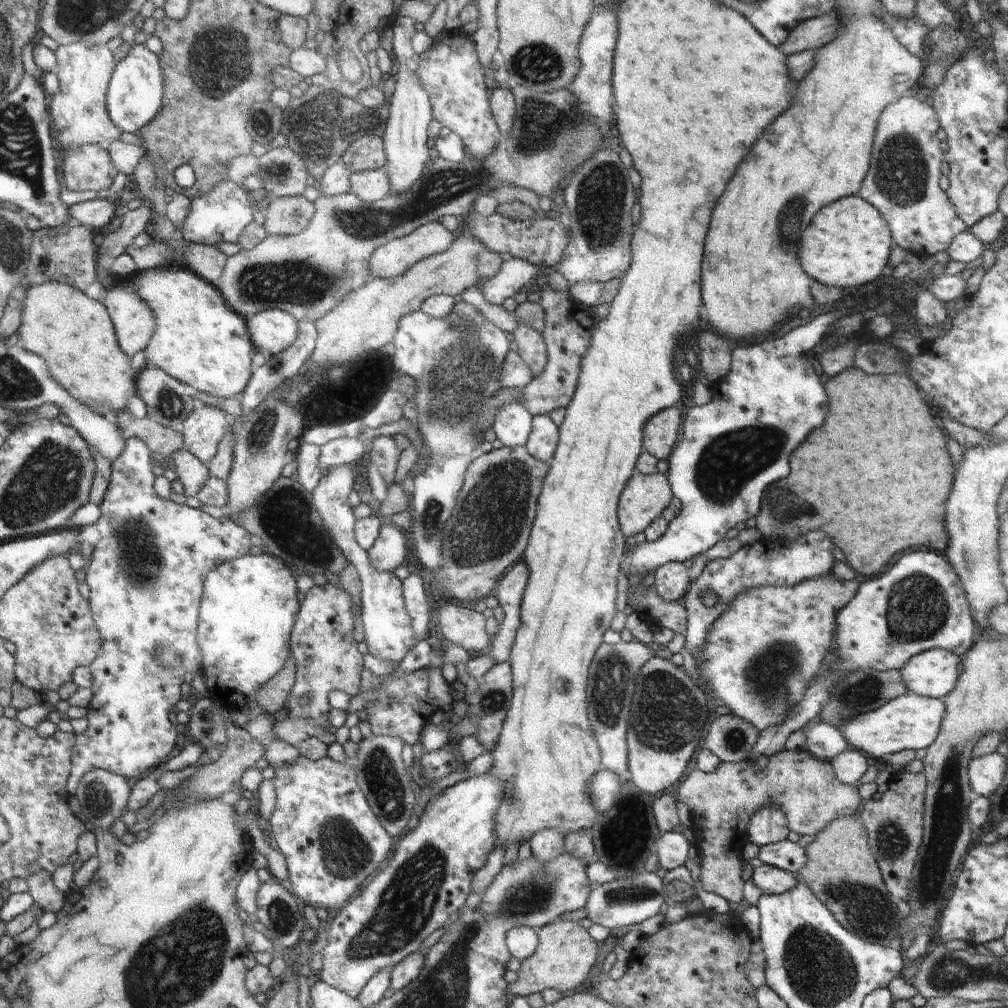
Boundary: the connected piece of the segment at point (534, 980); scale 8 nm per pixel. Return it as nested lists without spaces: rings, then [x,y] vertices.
[[[560,918],[558,921],[553,921],[551,925],[546,925],[536,931],[539,940],[536,951],[521,962],[522,965],[517,972],[518,980],[508,986],[506,994],[513,998],[516,996],[529,998],[532,995],[541,994],[548,988],[563,993],[572,992],[580,984],[584,984],[598,956],[596,942],[588,936],[586,928],[572,920]]]

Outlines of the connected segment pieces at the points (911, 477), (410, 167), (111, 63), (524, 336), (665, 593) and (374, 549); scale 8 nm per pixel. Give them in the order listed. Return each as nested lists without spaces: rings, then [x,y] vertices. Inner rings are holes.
[[[850,367],[832,378],[825,378],[825,386],[828,390],[828,422],[824,422],[824,426],[818,426],[808,442],[804,442],[804,446],[800,446],[800,450],[792,454],[792,474],[769,485],[763,495],[763,509],[757,519],[757,528],[763,539],[792,542],[818,528],[826,532],[832,538],[834,546],[842,550],[846,562],[852,566],[857,577],[866,579],[878,576],[878,572],[881,575],[886,562],[890,562],[890,558],[902,550],[930,548],[937,553],[942,552],[949,546],[948,532],[944,526],[946,498],[951,492],[952,482],[955,482],[952,480],[954,466],[946,450],[944,430],[938,426],[942,424],[942,420],[930,414],[928,402],[920,400],[918,388],[907,373],[868,375],[862,369]],[[878,492],[882,494],[880,506],[876,502]]]
[[[408,16],[396,18],[392,24],[394,38],[392,56],[394,59],[394,92],[390,98],[388,122],[384,128],[383,146],[386,148],[388,182],[391,183],[392,196],[402,196],[412,188],[412,182],[422,176],[422,172],[434,157],[431,140],[428,137],[428,126],[432,122],[432,110],[429,95],[418,80],[419,55],[412,48],[412,37],[417,32],[415,23]]]
[[[74,42],[62,45],[57,50],[59,58],[58,76],[61,82],[61,92],[51,104],[51,114],[58,132],[57,144],[67,152],[70,146],[81,146],[83,141],[97,142],[108,146],[120,141],[122,128],[114,122],[110,115],[109,91],[118,61],[114,52],[107,44],[101,46],[90,42]]]
[[[517,322],[516,330],[512,334],[514,335],[512,342],[516,346],[515,352],[522,356],[522,360],[528,364],[532,372],[532,377],[536,378],[546,366],[547,349],[543,334],[522,322]]]
[[[668,562],[661,565],[656,572],[655,588],[666,602],[680,600],[688,589],[688,574],[682,562]]]
[[[386,518],[382,520],[379,536],[367,554],[377,570],[394,573],[405,562],[407,550],[404,536],[390,518]]]

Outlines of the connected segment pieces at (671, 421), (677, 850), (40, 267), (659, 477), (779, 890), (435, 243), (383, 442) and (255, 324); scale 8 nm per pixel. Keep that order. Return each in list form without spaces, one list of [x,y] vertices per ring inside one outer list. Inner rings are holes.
[[[674,406],[656,414],[644,426],[643,449],[648,450],[658,461],[667,461],[678,440],[680,424],[680,412]]]
[[[669,831],[662,833],[660,840],[655,842],[653,847],[654,853],[658,856],[660,867],[670,871],[682,866],[688,858],[690,844],[681,832]]]
[[[71,222],[64,229],[43,226],[35,232],[34,244],[28,262],[27,279],[33,285],[60,281],[82,291],[100,280],[100,248],[96,246],[93,229],[79,222]]]
[[[635,472],[619,501],[619,520],[624,536],[635,537],[661,517],[664,508],[672,502],[670,488],[666,474]]]
[[[762,864],[756,869],[748,869],[754,884],[762,890],[763,894],[780,895],[788,892],[792,886],[796,886],[796,876],[792,872],[786,872],[780,868]]]
[[[437,221],[428,222],[428,224],[420,226],[419,229],[412,230],[411,234],[386,242],[376,250],[375,256],[371,258],[371,276],[368,280],[374,277],[397,278],[400,274],[404,274],[408,268],[413,268],[416,262],[448,250],[448,246],[452,244],[454,238],[455,234]]]
[[[379,436],[371,441],[372,448],[360,466],[366,468],[373,464],[373,467],[378,470],[378,474],[382,476],[384,484],[391,485],[394,483],[400,456],[404,456],[406,453],[404,450],[400,451],[400,446],[397,446],[392,436]]]
[[[270,308],[269,310],[257,313],[255,317],[250,317],[247,322],[248,332],[252,334],[252,342],[254,342],[256,349],[260,348],[262,352],[266,352],[271,356],[287,350],[298,338],[300,322],[292,314],[288,314],[288,312],[278,308]]]

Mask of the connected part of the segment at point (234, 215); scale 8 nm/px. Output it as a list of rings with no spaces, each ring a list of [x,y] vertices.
[[[233,179],[220,182],[216,189],[192,199],[192,212],[184,228],[185,239],[208,246],[219,246],[225,242],[238,244],[240,236],[254,221],[255,204],[250,202],[247,189],[236,184]]]

